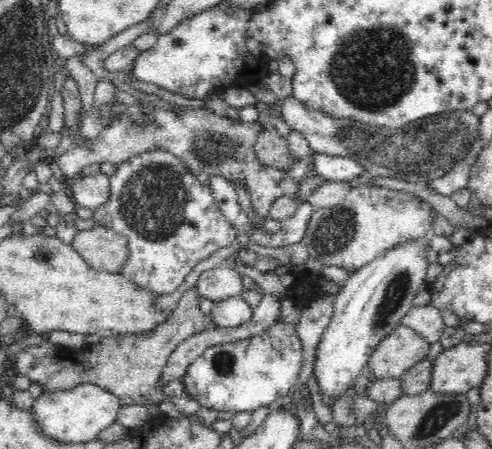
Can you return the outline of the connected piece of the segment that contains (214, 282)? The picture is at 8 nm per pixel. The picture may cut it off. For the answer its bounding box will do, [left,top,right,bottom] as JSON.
[196,264,246,302]

